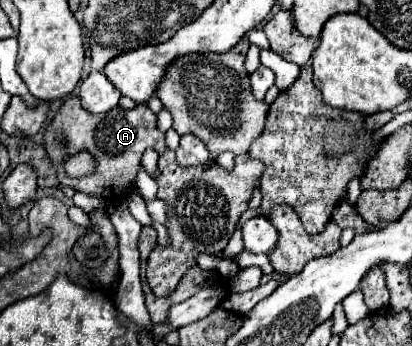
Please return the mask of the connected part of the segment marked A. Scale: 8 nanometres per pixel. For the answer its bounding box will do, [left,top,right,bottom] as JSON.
[44,95,166,205]

